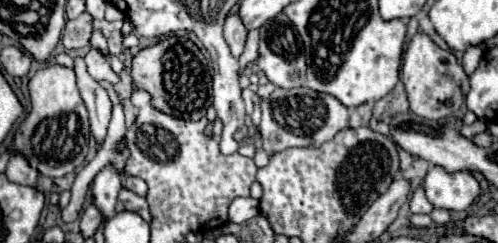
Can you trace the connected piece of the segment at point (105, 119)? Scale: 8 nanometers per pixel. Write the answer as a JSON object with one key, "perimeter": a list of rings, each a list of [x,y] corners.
{"perimeter":[[[78,56],[74,60],[74,72],[78,78],[78,90],[80,96],[90,112],[90,130],[92,136],[98,144],[104,142],[106,138],[106,130],[108,130],[108,122],[110,122],[110,112],[112,112],[112,102],[106,94],[106,90],[100,86],[100,82],[96,82],[94,78],[90,78],[84,58]]]}

